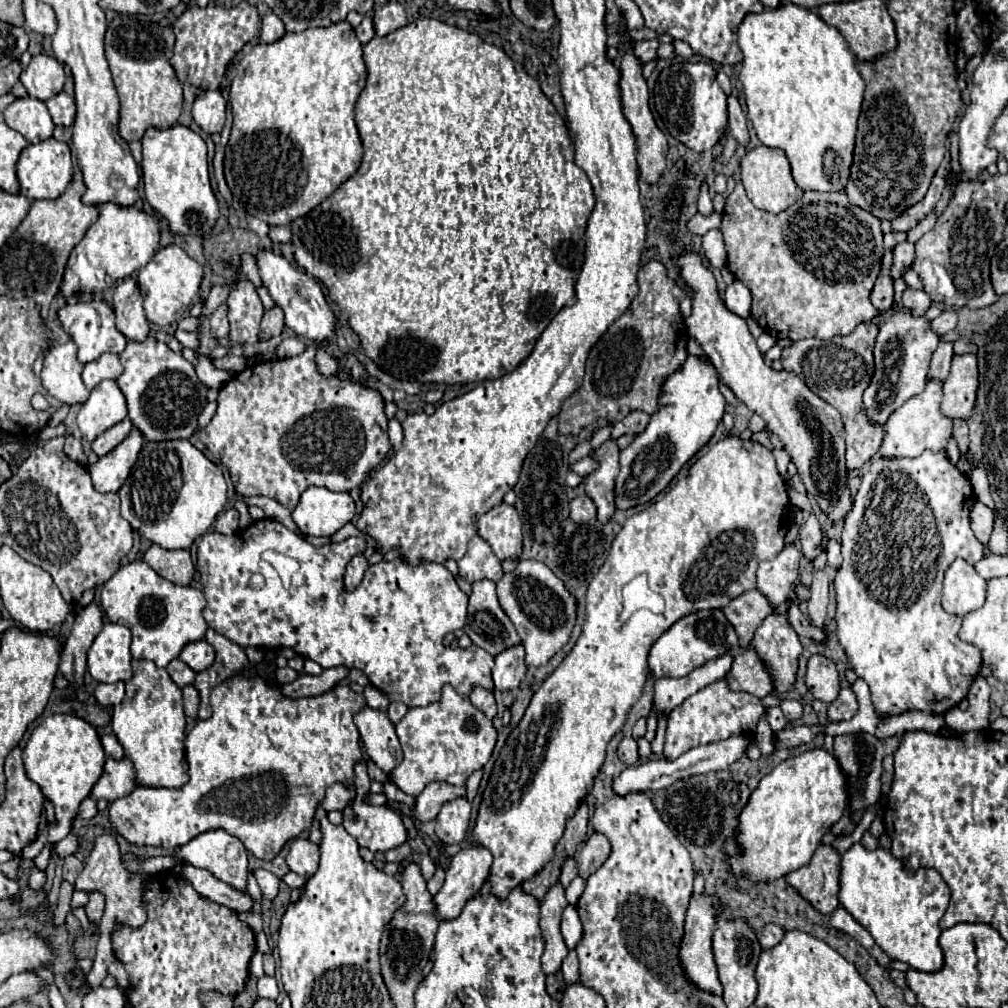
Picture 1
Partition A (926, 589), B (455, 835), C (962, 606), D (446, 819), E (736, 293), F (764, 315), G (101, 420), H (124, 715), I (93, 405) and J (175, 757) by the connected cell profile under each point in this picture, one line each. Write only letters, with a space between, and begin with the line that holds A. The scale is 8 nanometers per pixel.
A
B D
C
E
F
G I
H J

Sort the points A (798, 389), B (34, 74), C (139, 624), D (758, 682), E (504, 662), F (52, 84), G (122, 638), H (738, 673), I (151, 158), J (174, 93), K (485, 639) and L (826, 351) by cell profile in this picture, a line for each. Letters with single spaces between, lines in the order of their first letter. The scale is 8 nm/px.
A
B F
C
D H
E
G
I
J
K
L

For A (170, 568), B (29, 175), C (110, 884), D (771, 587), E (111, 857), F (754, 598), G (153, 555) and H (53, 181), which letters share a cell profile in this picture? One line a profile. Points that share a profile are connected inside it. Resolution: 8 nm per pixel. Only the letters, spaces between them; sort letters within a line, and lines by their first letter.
A G
B H
C E
D
F

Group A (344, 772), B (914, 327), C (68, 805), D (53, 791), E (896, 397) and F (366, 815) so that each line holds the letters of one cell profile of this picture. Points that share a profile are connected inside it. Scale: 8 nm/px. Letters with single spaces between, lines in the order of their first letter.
A
B E
C D
F

